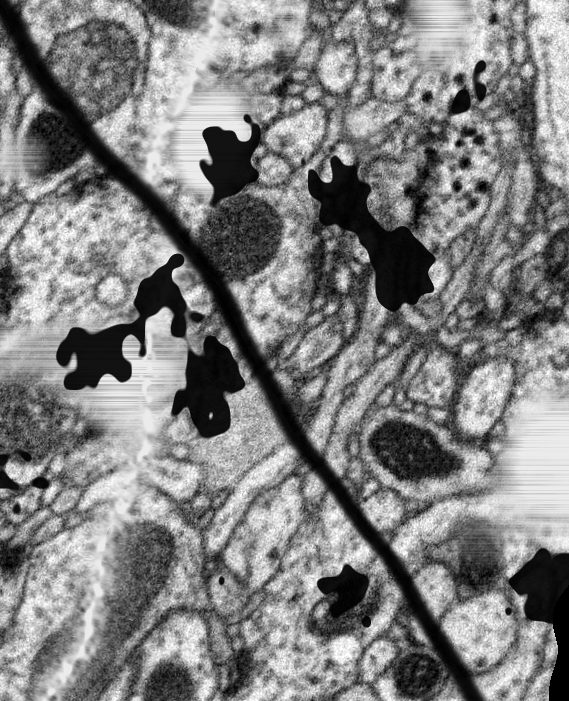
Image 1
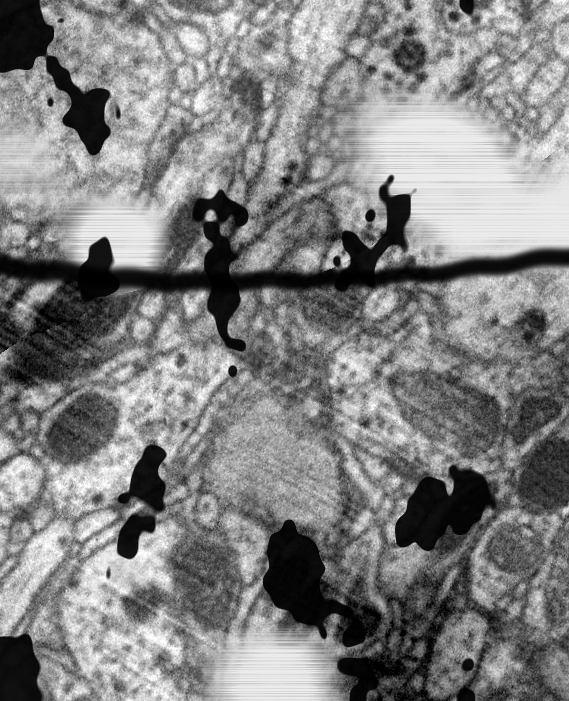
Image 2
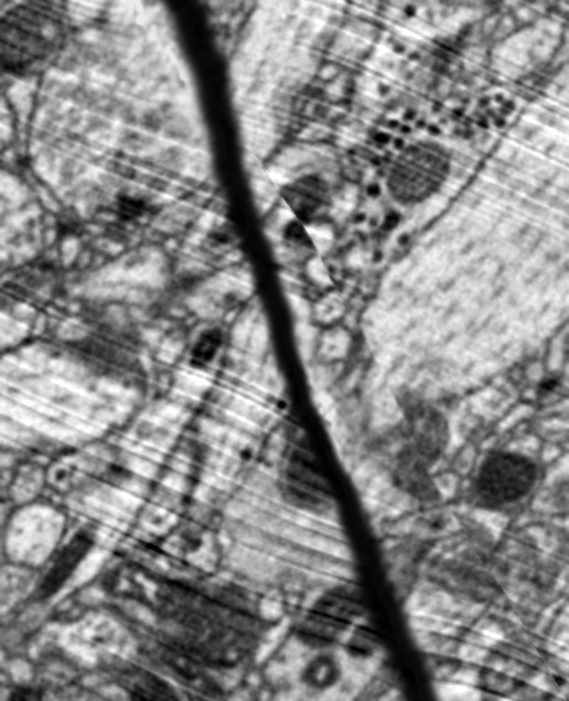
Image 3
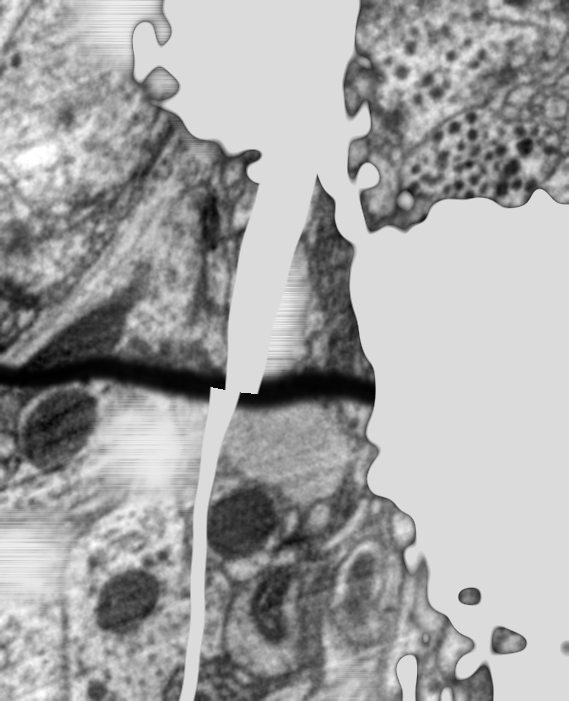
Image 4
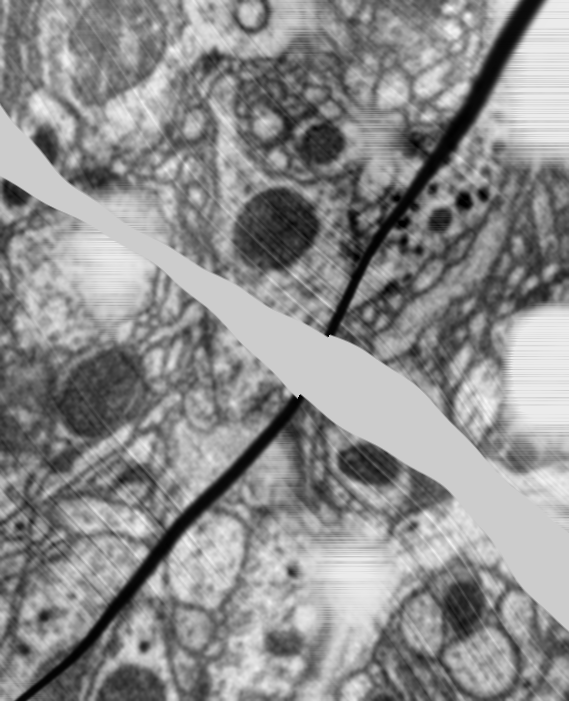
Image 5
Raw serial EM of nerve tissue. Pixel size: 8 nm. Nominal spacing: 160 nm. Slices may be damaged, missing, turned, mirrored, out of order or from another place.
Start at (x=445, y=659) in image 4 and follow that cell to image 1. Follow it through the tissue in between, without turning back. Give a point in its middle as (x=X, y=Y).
(x=429, y=594)

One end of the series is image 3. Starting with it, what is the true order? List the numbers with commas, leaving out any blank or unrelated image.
3, 2, 4, 5, 1

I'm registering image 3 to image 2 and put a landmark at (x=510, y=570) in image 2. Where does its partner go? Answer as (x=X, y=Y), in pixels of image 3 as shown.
(x=467, y=603)

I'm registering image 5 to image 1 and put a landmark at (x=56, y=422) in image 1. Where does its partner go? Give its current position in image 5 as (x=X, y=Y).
(x=42, y=444)

